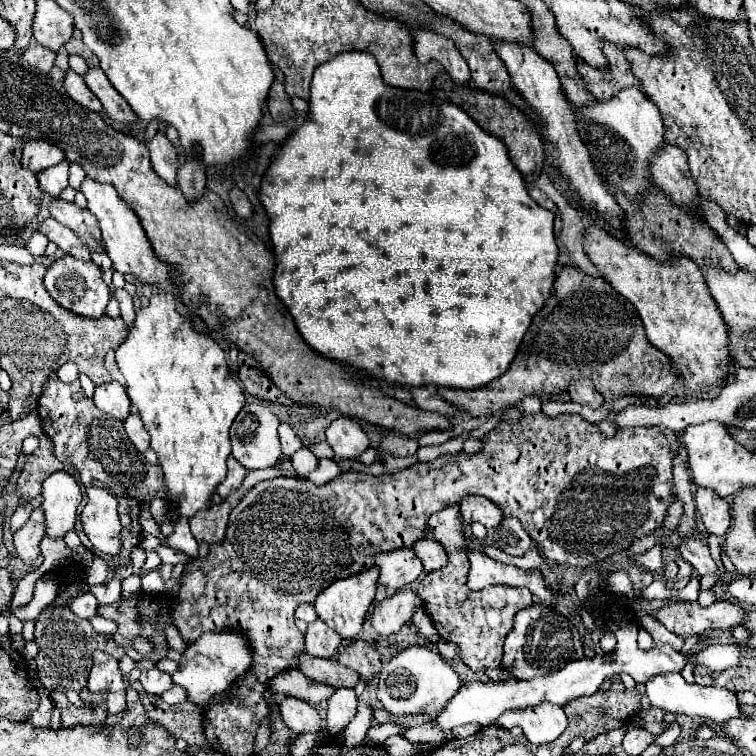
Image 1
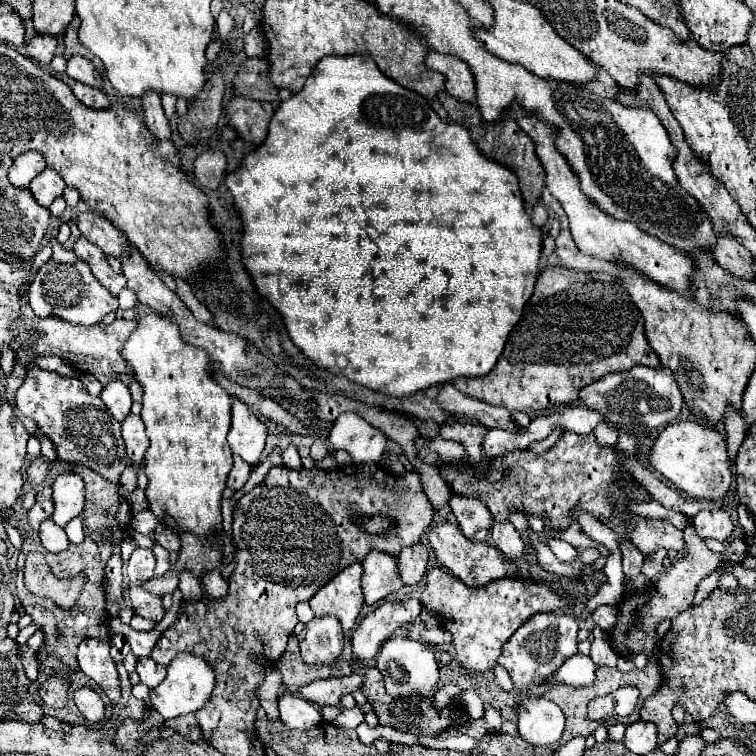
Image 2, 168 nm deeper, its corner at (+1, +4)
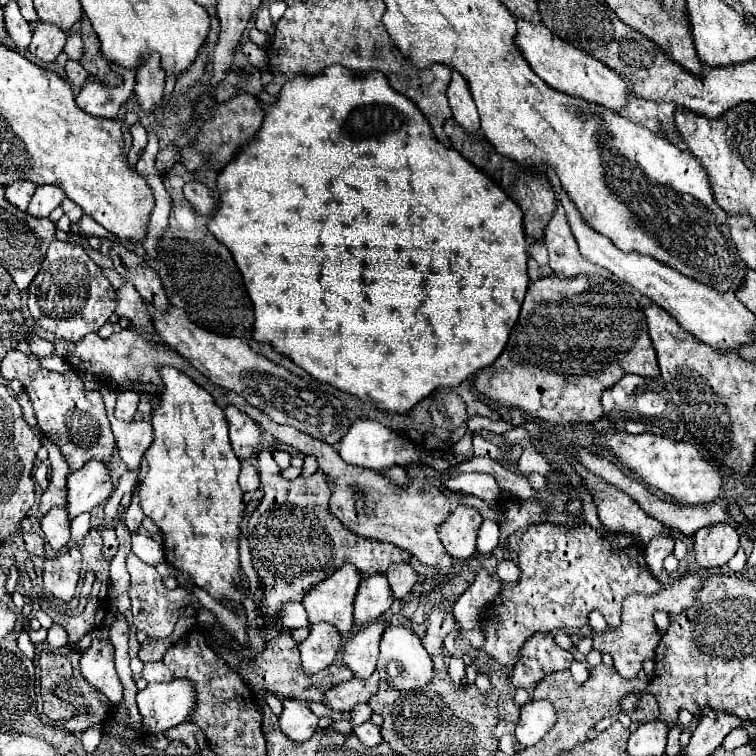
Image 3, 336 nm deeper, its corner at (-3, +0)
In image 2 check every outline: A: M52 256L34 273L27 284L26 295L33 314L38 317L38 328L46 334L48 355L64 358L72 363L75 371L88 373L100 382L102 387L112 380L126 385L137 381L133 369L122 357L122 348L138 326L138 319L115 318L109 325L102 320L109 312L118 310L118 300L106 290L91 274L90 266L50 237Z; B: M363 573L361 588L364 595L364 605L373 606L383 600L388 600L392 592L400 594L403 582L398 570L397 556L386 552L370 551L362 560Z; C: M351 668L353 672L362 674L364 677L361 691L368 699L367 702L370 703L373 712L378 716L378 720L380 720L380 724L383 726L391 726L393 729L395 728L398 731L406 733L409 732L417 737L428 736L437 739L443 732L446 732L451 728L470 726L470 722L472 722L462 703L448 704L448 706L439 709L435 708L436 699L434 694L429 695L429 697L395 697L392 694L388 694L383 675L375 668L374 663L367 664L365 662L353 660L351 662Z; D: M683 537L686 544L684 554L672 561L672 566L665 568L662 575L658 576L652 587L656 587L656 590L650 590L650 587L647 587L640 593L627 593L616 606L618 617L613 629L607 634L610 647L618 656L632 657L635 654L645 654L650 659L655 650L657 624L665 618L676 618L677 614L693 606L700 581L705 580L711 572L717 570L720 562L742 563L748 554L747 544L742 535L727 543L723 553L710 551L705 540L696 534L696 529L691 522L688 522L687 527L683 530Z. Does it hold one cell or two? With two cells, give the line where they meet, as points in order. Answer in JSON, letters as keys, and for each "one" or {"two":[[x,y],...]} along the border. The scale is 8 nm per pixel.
{"A":{"two":[[38,318],[55,317],[73,324],[87,326],[101,323]]},"B":"one","C":"one","D":"one"}

